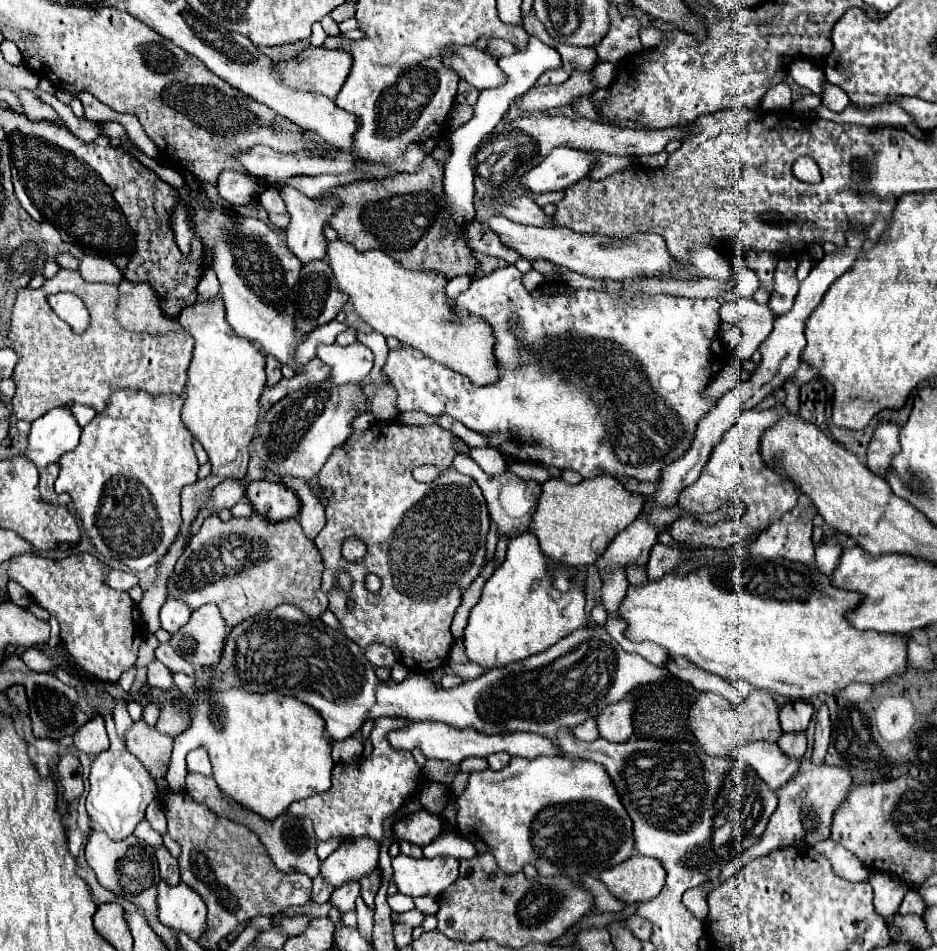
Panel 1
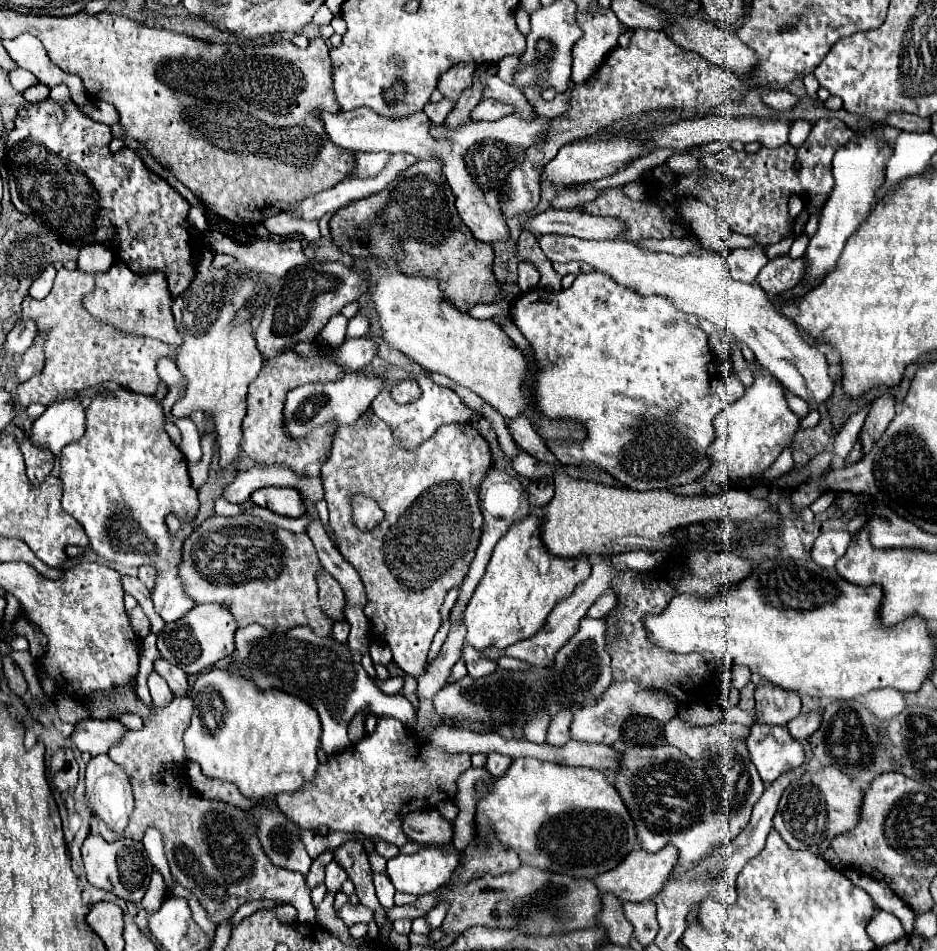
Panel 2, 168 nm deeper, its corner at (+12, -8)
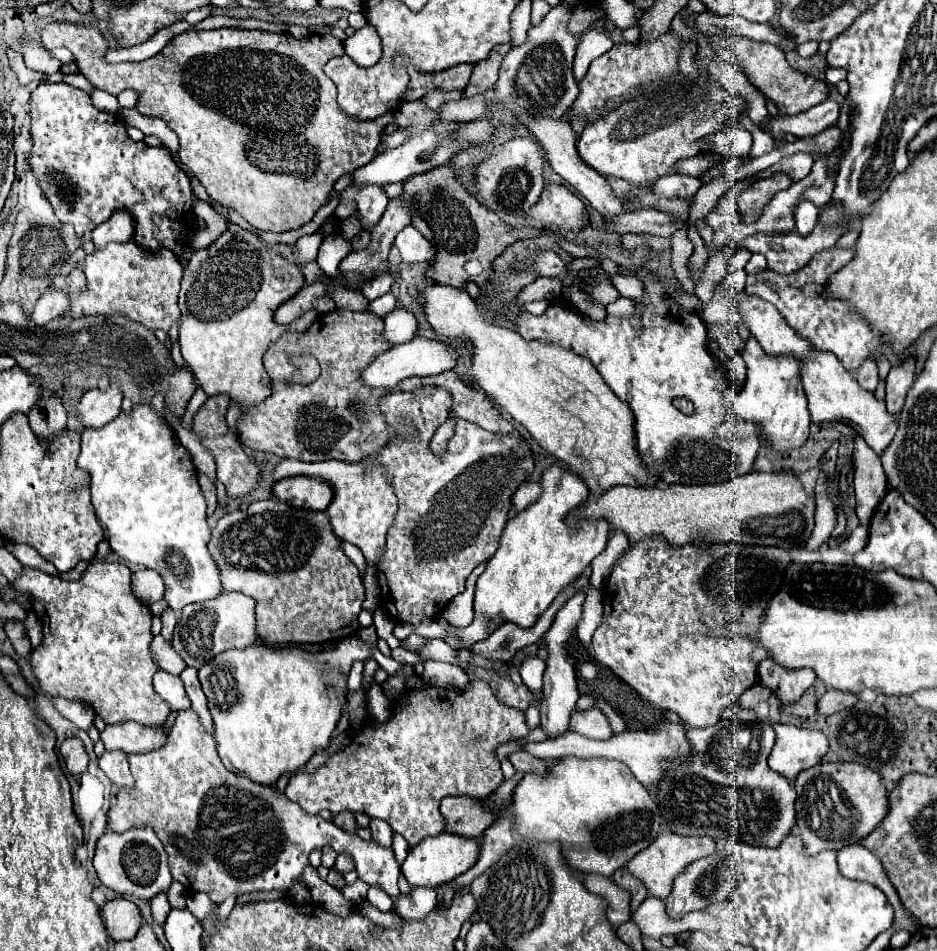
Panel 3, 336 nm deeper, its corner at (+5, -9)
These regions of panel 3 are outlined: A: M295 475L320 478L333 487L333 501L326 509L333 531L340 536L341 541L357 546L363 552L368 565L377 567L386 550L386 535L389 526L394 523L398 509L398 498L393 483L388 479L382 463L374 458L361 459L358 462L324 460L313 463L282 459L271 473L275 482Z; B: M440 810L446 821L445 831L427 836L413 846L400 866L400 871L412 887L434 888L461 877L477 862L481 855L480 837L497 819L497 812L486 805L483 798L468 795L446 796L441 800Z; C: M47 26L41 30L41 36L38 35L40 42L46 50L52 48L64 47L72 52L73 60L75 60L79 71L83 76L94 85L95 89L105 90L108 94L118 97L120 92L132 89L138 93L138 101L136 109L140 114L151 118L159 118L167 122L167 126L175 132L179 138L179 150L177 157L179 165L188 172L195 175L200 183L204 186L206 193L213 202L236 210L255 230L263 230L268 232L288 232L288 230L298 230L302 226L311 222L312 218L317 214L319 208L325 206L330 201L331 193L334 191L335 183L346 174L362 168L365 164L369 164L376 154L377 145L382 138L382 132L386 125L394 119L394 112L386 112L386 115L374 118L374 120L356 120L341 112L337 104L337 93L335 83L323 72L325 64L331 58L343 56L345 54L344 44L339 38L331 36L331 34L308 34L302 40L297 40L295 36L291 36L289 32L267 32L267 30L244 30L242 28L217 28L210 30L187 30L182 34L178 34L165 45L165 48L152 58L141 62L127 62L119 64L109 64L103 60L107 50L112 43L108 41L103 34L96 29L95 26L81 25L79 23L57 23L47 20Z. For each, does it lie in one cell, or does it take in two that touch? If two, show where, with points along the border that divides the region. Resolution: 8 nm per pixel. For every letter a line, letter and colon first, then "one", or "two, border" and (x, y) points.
A: one
B: two, border (445, 831), (462, 835), (479, 838)
C: one

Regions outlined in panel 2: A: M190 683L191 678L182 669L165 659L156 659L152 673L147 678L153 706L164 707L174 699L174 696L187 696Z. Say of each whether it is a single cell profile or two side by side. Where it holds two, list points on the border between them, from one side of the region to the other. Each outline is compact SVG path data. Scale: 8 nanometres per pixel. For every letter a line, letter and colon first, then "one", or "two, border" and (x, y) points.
A: two, border (152, 670), (165, 682), (174, 695)

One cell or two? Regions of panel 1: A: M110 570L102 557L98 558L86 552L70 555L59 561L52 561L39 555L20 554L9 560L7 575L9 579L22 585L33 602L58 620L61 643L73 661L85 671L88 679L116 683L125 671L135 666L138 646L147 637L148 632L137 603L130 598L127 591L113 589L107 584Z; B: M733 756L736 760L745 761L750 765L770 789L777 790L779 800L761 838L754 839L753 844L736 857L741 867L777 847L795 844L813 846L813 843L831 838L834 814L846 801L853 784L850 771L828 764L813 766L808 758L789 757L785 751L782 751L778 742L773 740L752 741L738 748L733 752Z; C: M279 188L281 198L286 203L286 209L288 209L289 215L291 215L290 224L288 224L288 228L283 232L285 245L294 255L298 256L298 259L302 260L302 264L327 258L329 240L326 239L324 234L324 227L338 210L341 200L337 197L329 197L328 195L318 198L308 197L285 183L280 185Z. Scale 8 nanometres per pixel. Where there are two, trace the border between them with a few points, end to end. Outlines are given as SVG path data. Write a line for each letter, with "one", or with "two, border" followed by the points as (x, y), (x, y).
A: one
B: two, border (803, 758), (791, 779), (777, 790)
C: one

